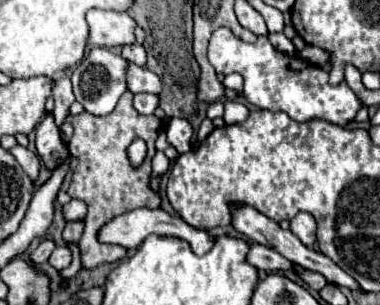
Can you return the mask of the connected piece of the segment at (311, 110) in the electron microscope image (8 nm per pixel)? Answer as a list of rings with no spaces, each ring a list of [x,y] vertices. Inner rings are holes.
[[[218,27],[210,37],[208,59],[218,73],[230,73],[232,71],[232,73],[242,75],[244,79],[243,96],[250,103],[254,103],[260,109],[268,109],[268,111],[276,111],[276,109],[284,111],[298,123],[306,123],[306,121],[312,121],[312,119],[324,119],[328,123],[344,127],[350,121],[354,121],[354,115],[358,113],[358,109],[364,107],[360,97],[346,85],[346,81],[342,81],[340,85],[330,85],[328,83],[328,71],[324,71],[318,65],[310,65],[310,61],[302,59],[298,53],[288,55],[288,53],[282,53],[282,51],[274,49],[272,43],[268,41],[268,37],[264,37],[264,35],[260,35],[256,43],[244,43],[244,41],[236,39],[234,33],[228,27]]]

